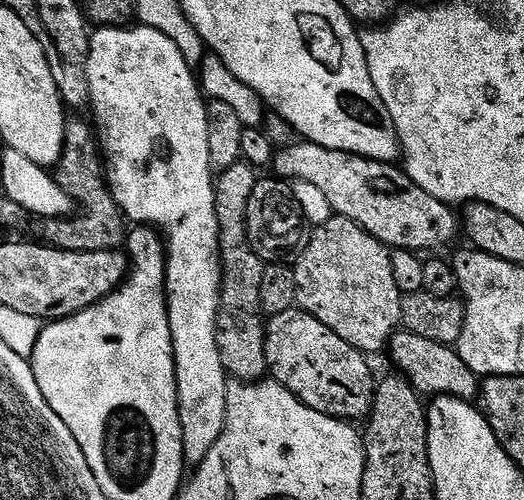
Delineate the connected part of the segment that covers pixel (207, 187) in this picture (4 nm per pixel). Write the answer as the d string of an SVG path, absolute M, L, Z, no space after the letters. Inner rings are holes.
M137 23L132 27L119 29L98 28L89 38L89 54L87 55L87 79L89 80L89 105L93 109L92 120L95 122L95 133L99 138L99 148L103 154L103 164L107 170L109 190L113 192L113 198L121 208L122 214L130 222L156 227L163 234L165 242L165 296L169 307L169 322L171 323L171 339L173 340L173 354L175 355L175 379L177 380L177 402L179 403L179 423L183 431L183 455L186 466L196 467L207 459L211 447L219 443L219 435L223 435L227 423L227 391L230 378L223 367L223 359L219 355L219 343L217 342L217 316L221 310L221 244L219 243L219 219L215 216L206 216L205 234L201 237L201 213L200 209L212 211L215 207L215 170L211 163L212 151L209 150L207 131L209 120L207 119L207 101L203 96L199 84L198 74L194 66L183 59L183 54L167 35L155 31L151 27ZM173 189L178 189L177 205L183 212L189 213L189 217L173 217Z

